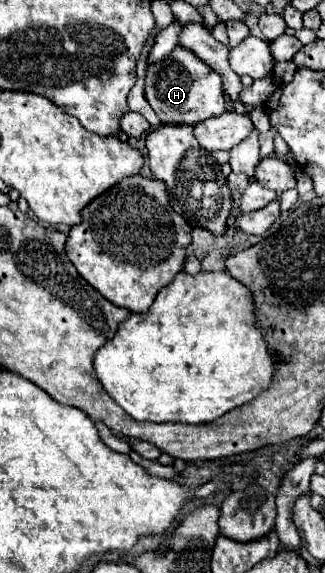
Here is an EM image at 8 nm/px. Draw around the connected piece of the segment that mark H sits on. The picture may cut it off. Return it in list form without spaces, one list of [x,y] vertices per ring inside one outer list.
[[[176,46],[170,56],[162,62],[150,64],[146,70],[146,100],[166,124],[198,124],[208,116],[218,116],[226,110],[224,104],[224,86],[220,76],[206,66],[202,60],[196,60],[192,52]]]

